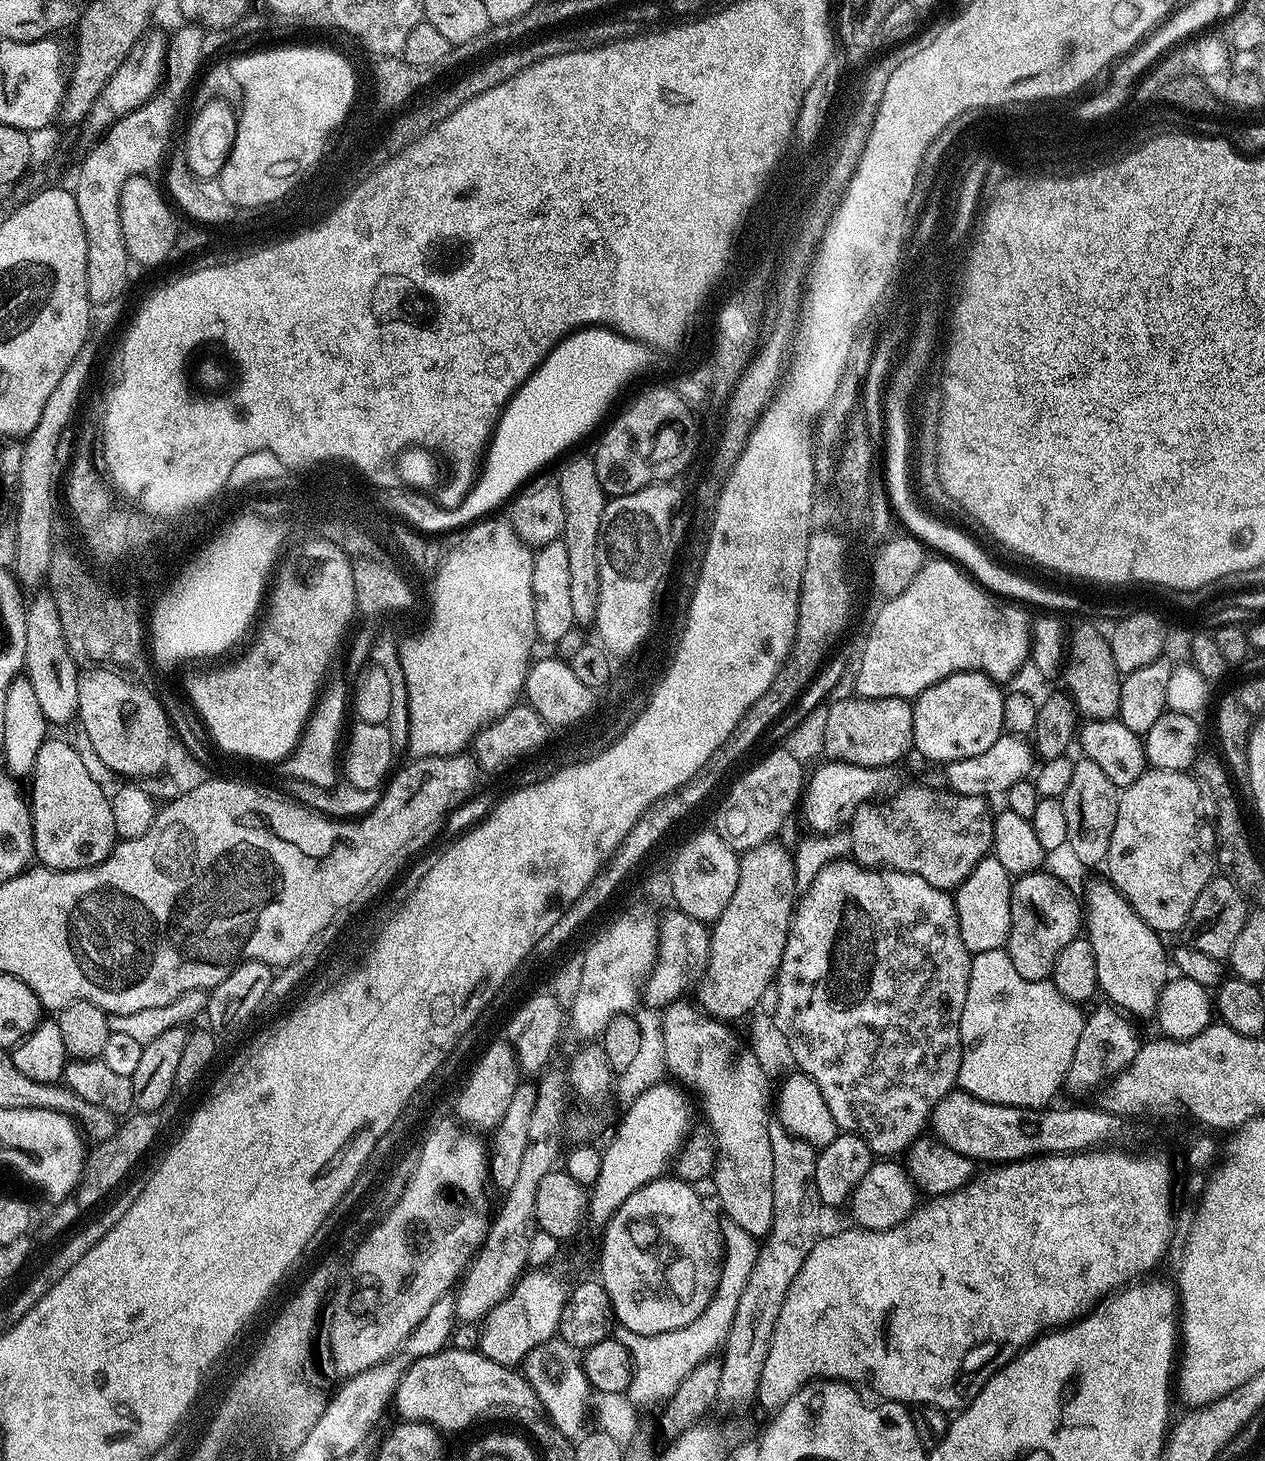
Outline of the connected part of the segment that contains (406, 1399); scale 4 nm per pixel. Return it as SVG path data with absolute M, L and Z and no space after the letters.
M448 1346L413 1362L401 1378L394 1397L394 1408L408 1422L430 1424L441 1433L460 1432L475 1422L476 1416L491 1408L537 1407L534 1391L519 1371L486 1358L477 1350L458 1350Z

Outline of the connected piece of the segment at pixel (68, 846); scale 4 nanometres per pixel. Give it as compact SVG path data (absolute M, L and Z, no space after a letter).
M45 739L37 752L36 763L30 773L32 780L32 796L30 792L30 807L32 809L32 850L35 859L43 867L54 872L73 872L83 868L93 868L103 862L118 843L114 830L114 814L109 793L92 777L86 761L80 757L80 752L72 744L64 740Z

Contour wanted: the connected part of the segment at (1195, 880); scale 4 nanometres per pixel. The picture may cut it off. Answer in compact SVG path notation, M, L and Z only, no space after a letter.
M1149 767L1138 782L1123 789L1119 793L1117 818L1106 857L1110 884L1125 896L1142 922L1148 923L1159 934L1176 932L1179 928L1181 931L1187 925L1194 898L1202 894L1202 886L1206 886L1218 872L1214 812L1201 781L1188 775L1192 774Z

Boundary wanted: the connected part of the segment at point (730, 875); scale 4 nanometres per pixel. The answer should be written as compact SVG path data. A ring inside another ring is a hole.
M715 830L700 832L692 836L676 852L672 860L670 875L673 882L671 899L690 918L701 920L705 926L711 925L726 910L734 886L738 886L738 866L740 856L719 836Z

